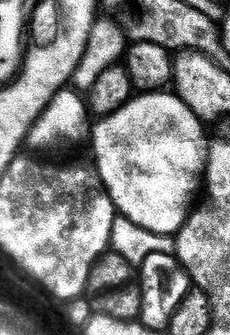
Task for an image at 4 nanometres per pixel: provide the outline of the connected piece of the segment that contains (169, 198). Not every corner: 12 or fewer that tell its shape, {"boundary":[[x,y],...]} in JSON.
{"boundary":[[168,90],[90,132],[117,213],[175,237],[210,139]]}

